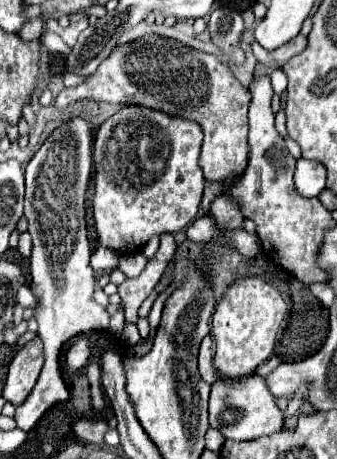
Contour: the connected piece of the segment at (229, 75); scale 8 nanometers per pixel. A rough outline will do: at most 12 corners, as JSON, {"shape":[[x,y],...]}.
{"shape":[[147,34],[55,104],[129,104],[203,126],[207,182],[249,160],[249,88],[223,58]]}

